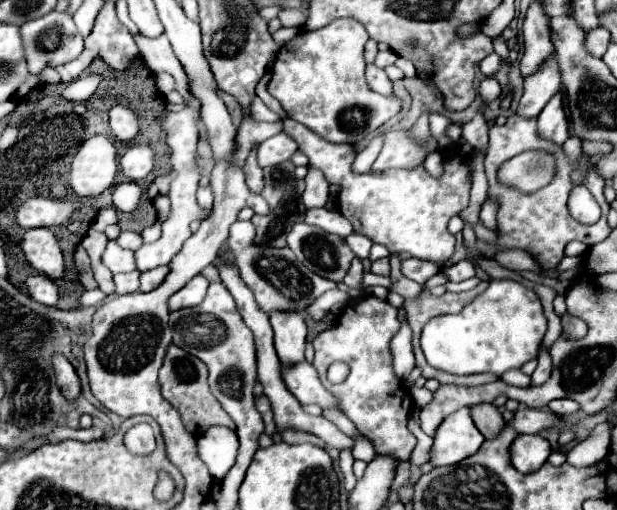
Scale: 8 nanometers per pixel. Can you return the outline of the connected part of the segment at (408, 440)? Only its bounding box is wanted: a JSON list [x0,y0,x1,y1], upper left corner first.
[313,295,417,461]

